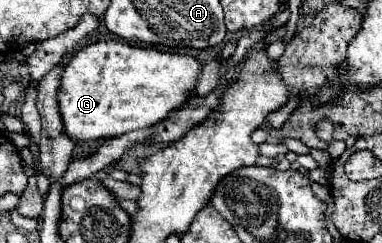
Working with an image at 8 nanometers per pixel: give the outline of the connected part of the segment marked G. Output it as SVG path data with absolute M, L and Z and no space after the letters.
M121 41L91 43L63 67L57 95L65 131L73 141L93 141L151 127L195 93L199 71L201 63L191 55L163 53Z

